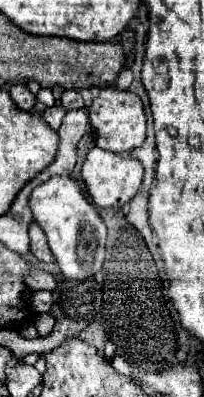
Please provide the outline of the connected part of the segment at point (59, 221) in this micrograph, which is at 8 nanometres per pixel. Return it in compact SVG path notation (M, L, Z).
M52 177L34 189L30 197L34 221L44 229L50 251L62 275L70 281L88 281L98 277L104 263L106 225L96 207L82 195L72 177Z

